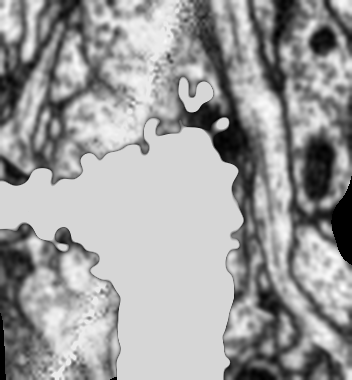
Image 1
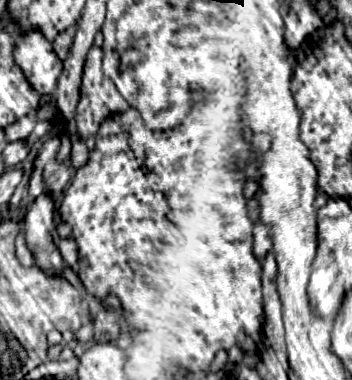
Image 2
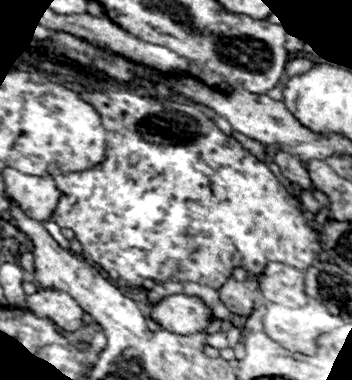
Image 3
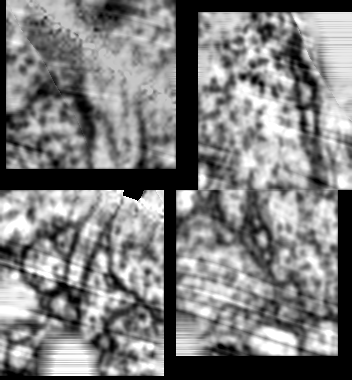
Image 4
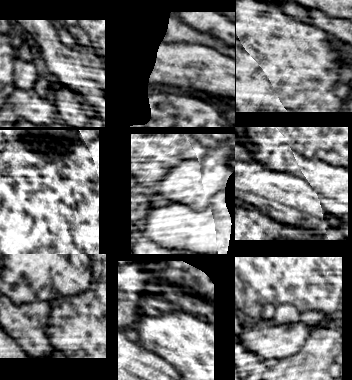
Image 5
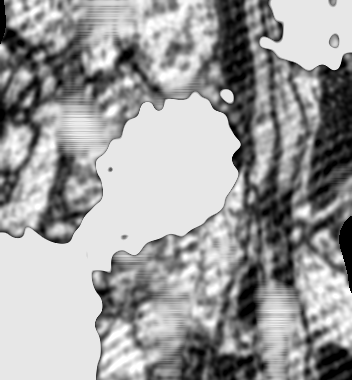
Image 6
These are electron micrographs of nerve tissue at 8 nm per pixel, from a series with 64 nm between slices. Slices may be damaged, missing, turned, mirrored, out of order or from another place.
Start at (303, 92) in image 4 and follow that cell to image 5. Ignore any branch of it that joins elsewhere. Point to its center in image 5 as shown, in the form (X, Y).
(291, 8)

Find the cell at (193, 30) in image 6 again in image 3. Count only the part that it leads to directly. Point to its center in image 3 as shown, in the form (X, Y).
(32, 122)

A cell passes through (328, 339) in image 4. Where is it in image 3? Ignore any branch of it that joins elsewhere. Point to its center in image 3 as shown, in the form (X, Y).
(283, 284)

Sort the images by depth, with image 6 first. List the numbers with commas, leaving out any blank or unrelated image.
6, 3, 1, 5, 2, 4

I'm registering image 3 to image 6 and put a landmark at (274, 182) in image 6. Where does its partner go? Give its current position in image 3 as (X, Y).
(227, 104)

